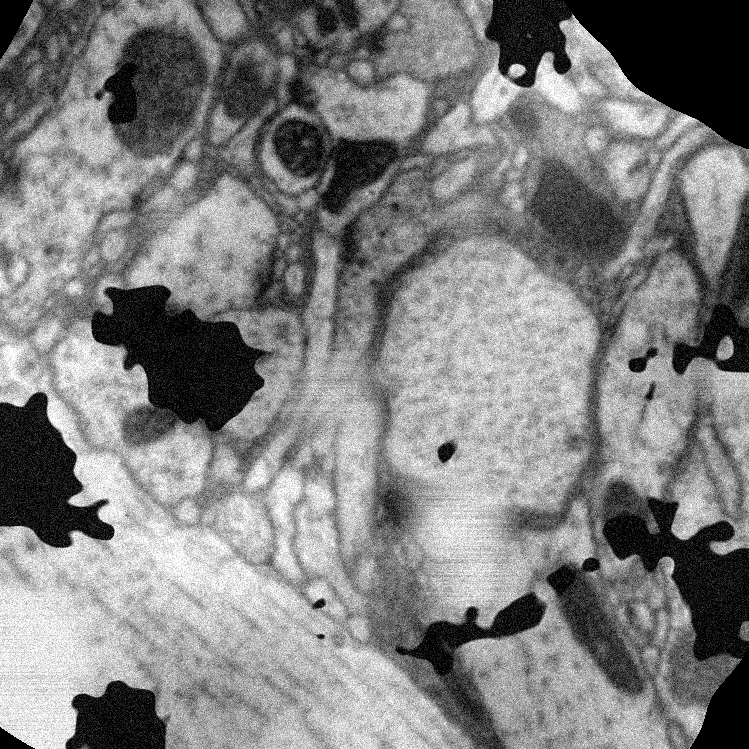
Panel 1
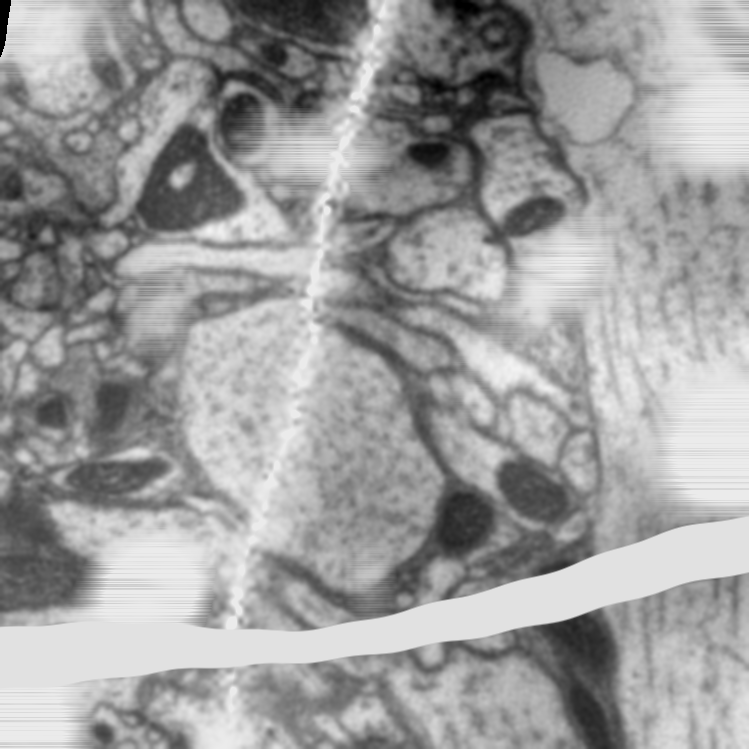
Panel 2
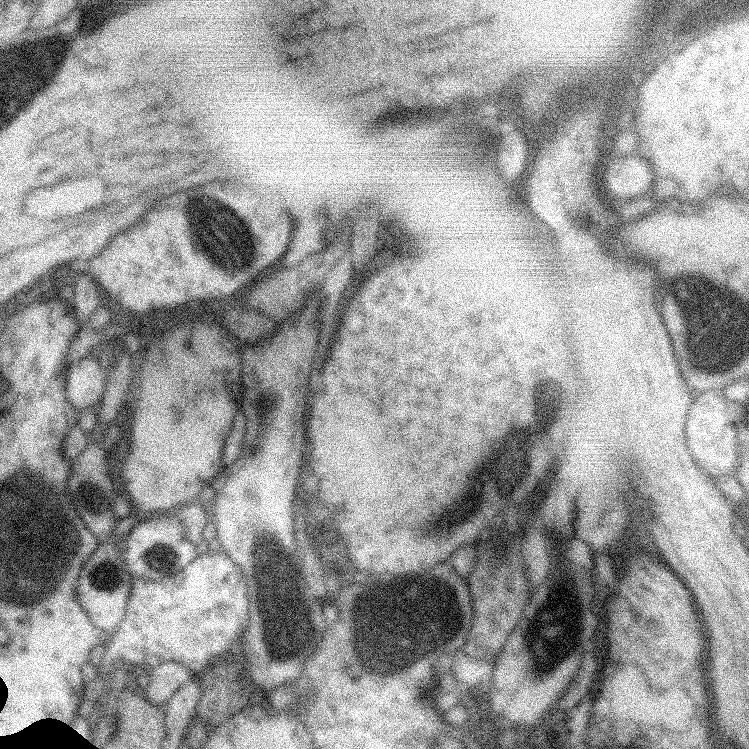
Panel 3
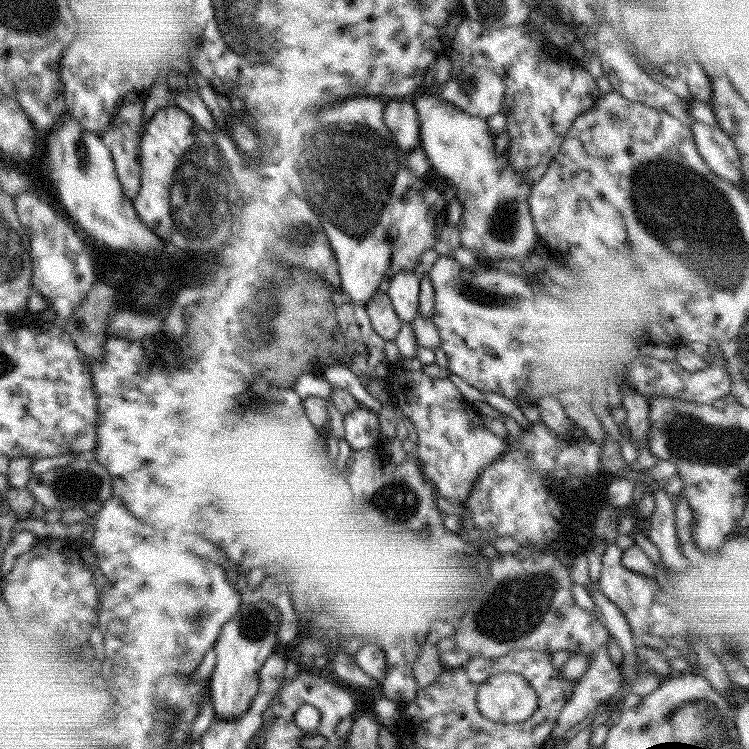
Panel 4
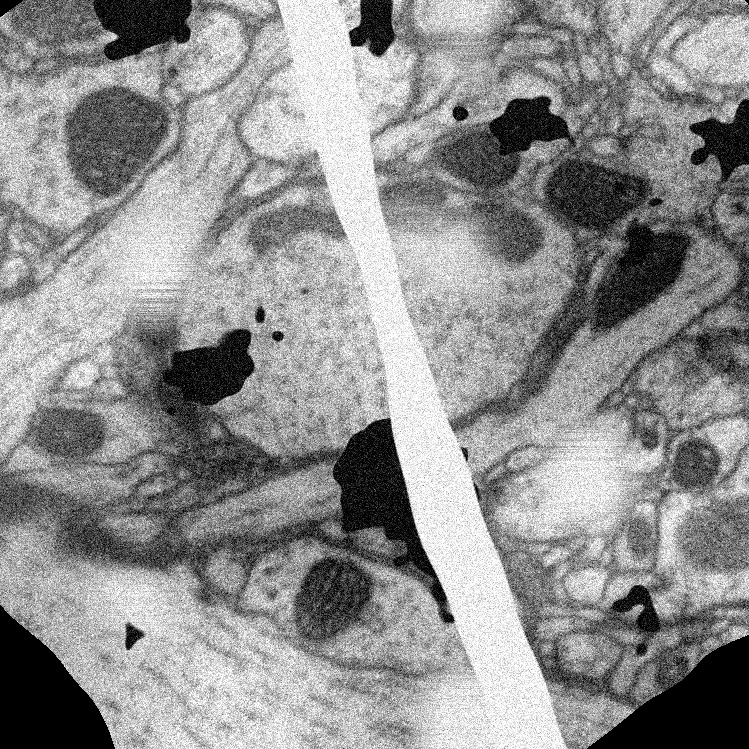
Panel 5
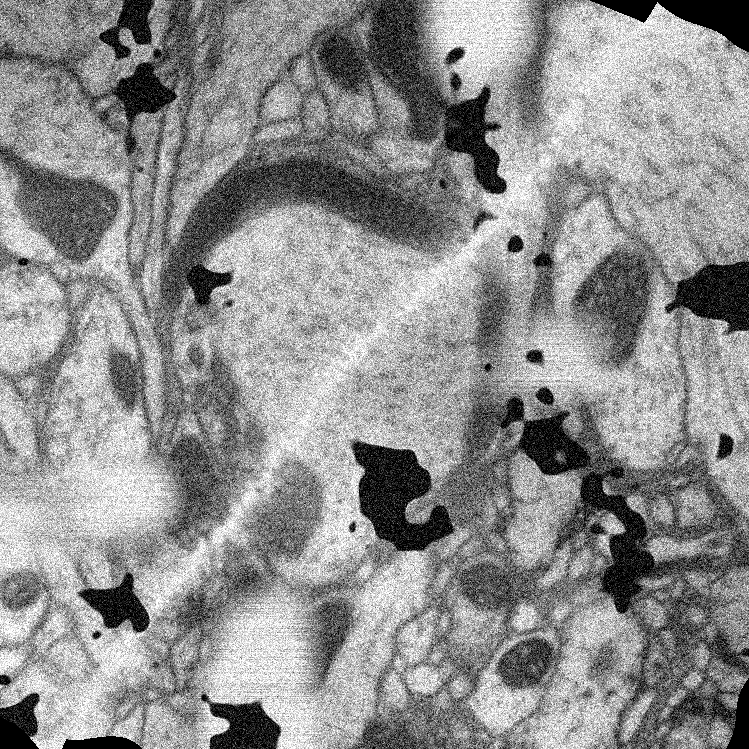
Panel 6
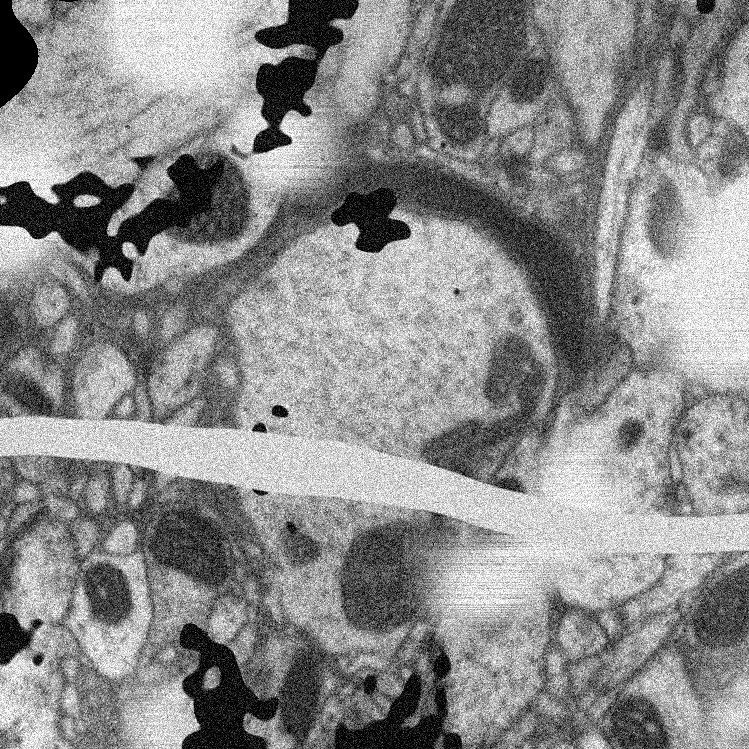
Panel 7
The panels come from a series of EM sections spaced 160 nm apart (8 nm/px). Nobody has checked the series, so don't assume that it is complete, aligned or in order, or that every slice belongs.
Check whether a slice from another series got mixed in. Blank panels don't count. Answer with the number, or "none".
4

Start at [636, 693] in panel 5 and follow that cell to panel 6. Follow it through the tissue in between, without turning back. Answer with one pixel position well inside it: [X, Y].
[696, 559]

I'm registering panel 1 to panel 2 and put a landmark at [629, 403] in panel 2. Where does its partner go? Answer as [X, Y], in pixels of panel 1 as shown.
[256, 606]

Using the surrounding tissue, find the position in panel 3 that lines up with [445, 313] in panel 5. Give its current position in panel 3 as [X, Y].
[394, 440]

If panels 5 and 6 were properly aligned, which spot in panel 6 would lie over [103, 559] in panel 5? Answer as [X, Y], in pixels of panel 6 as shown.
[489, 115]

